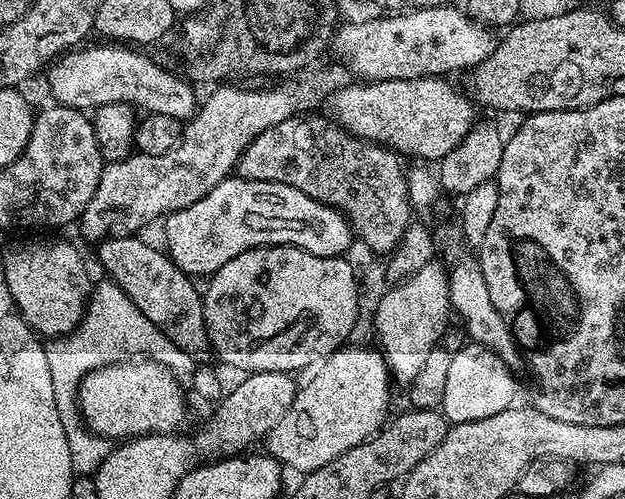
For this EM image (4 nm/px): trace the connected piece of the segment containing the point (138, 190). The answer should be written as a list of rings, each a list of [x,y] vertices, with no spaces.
[[[330,63],[302,76],[306,75],[290,86],[274,85],[271,89],[241,89],[238,83],[219,84],[215,88],[218,90],[207,101],[205,98],[194,116],[185,122],[182,137],[172,151],[164,155],[134,151],[122,161],[103,164],[96,195],[92,195],[80,218],[83,235],[93,243],[101,243],[107,237],[134,235],[145,225],[161,222],[167,214],[196,203],[216,183],[235,172],[248,143],[260,131],[268,131],[268,127],[276,127],[276,123],[295,116],[304,99],[327,98],[352,81],[351,70],[342,63]]]

